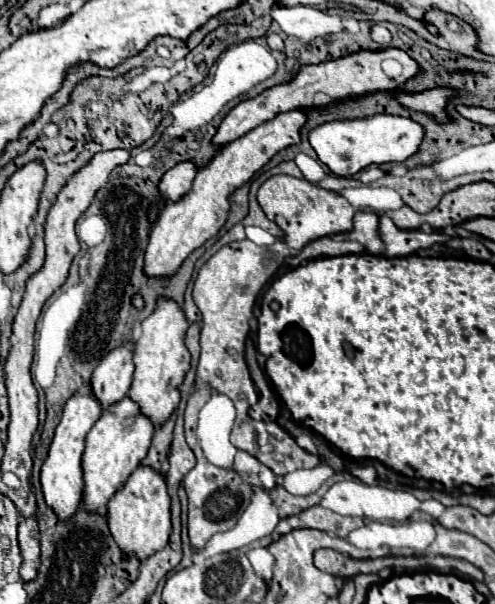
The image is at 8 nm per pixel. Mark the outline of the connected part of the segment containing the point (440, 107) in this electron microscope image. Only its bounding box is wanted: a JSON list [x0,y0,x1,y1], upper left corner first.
[396,91,456,123]

